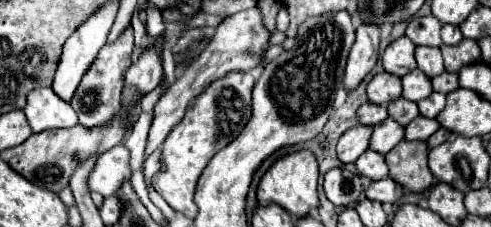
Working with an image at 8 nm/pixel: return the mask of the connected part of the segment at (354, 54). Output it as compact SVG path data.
M359 26L357 40L351 48L347 70L345 70L345 92L355 90L363 78L373 70L379 56L379 26Z

